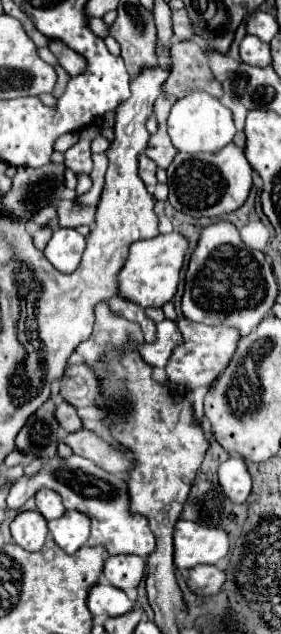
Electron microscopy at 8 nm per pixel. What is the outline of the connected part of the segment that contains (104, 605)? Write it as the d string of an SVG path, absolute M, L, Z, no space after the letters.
M98 582L88 592L88 608L94 616L122 616L134 608L134 602L112 584Z

